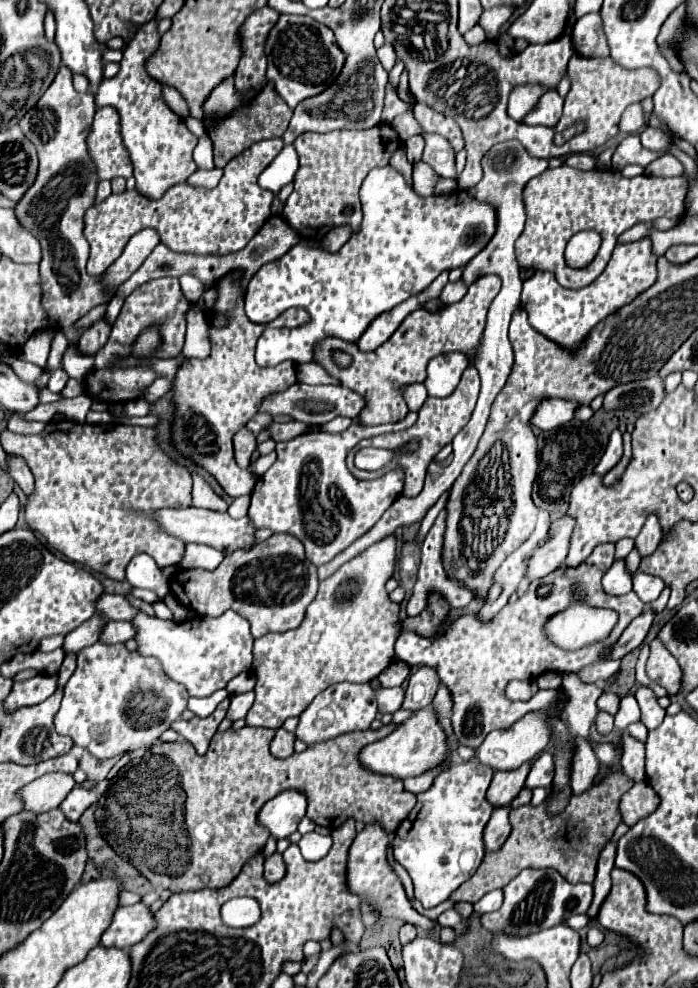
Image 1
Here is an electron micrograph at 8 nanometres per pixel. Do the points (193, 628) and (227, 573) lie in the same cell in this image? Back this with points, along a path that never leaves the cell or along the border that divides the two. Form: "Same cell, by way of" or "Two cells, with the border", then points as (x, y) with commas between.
Two cells, with the border (198, 616), (218, 617), (228, 610), (233, 610), (249, 621), (251, 635), (255, 638)

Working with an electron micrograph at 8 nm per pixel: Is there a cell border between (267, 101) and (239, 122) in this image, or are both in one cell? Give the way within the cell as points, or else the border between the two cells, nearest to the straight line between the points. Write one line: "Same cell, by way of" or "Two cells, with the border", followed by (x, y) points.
Same cell, by way of (254, 110)

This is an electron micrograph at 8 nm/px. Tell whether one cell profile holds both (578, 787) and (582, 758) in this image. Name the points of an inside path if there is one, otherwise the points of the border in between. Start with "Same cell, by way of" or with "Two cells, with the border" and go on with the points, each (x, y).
Same cell, by way of (585, 773)

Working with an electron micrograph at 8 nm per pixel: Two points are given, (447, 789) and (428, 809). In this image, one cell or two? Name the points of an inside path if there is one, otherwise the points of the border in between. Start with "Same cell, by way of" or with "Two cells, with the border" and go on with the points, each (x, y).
Same cell, by way of (445, 803)

